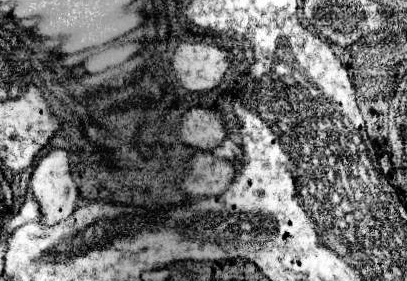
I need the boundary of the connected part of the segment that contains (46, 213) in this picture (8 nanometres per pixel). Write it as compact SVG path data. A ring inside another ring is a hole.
M53 150L35 166L29 190L41 208L45 226L53 226L73 214L79 202L75 180L69 172L69 156L65 150Z

